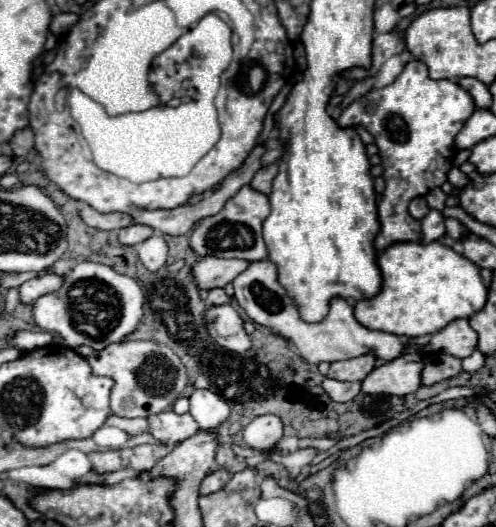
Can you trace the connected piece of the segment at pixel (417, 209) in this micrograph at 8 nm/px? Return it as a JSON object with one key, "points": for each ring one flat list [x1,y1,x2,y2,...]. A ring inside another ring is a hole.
{"points":[[416,197,416,199,410,201,408,211,410,211,410,215,412,215,414,219,422,219,422,217,430,211,430,207,426,205,426,199,424,199,424,197]]}

